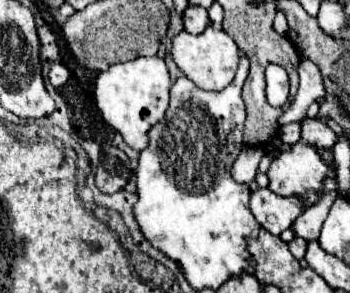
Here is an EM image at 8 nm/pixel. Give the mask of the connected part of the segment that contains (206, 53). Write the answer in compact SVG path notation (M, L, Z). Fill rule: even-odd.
M207 26L201 34L189 34L189 32L179 32L173 38L173 48L171 48L175 64L183 70L183 74L195 82L195 86L203 90L221 90L231 84L237 64L239 64L239 48L237 44L229 38L229 34L221 28Z

